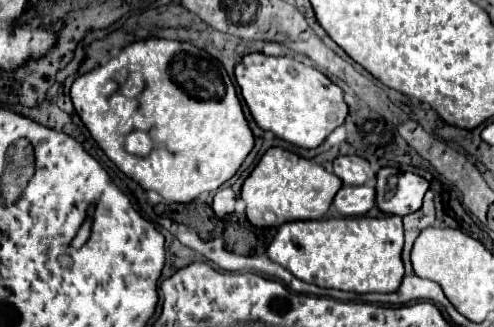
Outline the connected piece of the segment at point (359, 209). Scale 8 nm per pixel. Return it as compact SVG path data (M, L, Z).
M376 175L373 183L363 185L343 185L337 191L333 205L345 217L359 217L365 215L375 206Z

